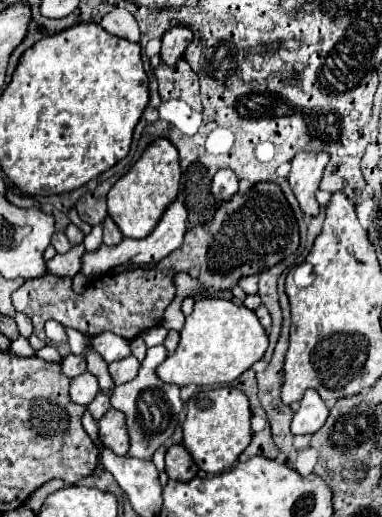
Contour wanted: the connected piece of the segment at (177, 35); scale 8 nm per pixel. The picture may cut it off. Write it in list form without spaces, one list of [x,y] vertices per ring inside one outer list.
[[[171,27],[163,35],[163,47],[161,47],[161,59],[167,65],[175,65],[181,55],[185,53],[189,41],[193,41],[193,33],[187,27]]]

